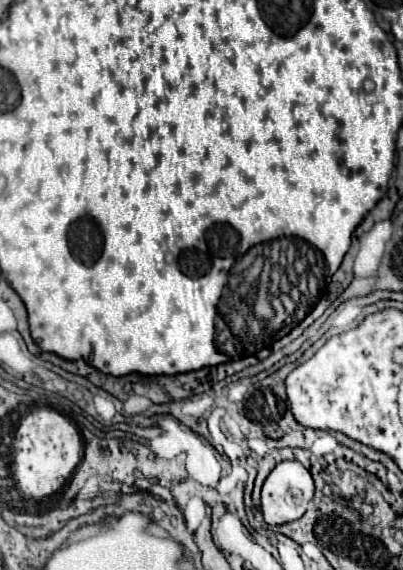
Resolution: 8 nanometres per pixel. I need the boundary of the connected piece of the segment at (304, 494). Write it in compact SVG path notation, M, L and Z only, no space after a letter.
M281 461L269 473L269 477L265 479L263 489L261 489L261 511L263 511L265 523L281 525L281 523L299 519L307 511L313 493L315 493L315 485L313 485L311 473L299 461Z

